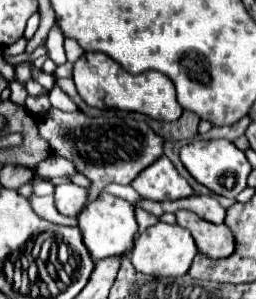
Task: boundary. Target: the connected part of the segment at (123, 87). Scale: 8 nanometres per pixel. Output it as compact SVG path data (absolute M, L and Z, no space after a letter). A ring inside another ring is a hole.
M85 52L83 58L75 62L73 68L73 80L77 86L79 96L95 108L119 108L119 110L131 110L131 112L141 112L155 120L165 120L174 122L178 120L183 109L177 102L175 86L165 74L157 70L141 72L141 74L131 74L123 70L113 58L109 58L103 52Z

